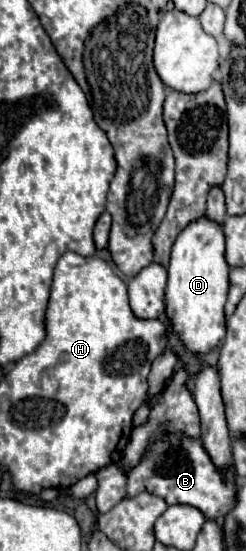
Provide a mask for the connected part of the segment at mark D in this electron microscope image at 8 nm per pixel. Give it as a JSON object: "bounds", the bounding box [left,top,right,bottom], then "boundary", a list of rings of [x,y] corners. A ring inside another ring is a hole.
{"bounds":[167,217,229,355],"boundary":[[[207,217],[191,221],[191,225],[187,225],[173,243],[171,263],[167,271],[167,317],[185,347],[197,355],[203,355],[225,337],[223,305],[227,301],[229,289],[229,265],[225,261],[223,225],[207,221]]]}

